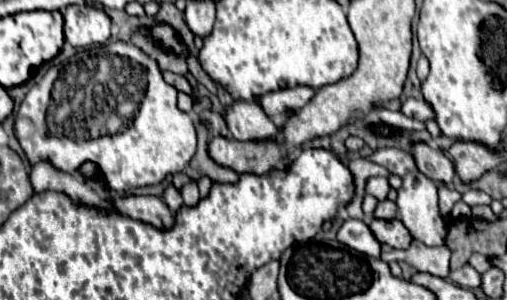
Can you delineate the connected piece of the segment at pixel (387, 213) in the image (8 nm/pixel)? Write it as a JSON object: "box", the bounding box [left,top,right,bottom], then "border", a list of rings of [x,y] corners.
{"box":[376,201,396,219],"border":[[[380,201],[376,207],[376,217],[378,219],[394,219],[396,217],[396,203],[394,201]]]}

